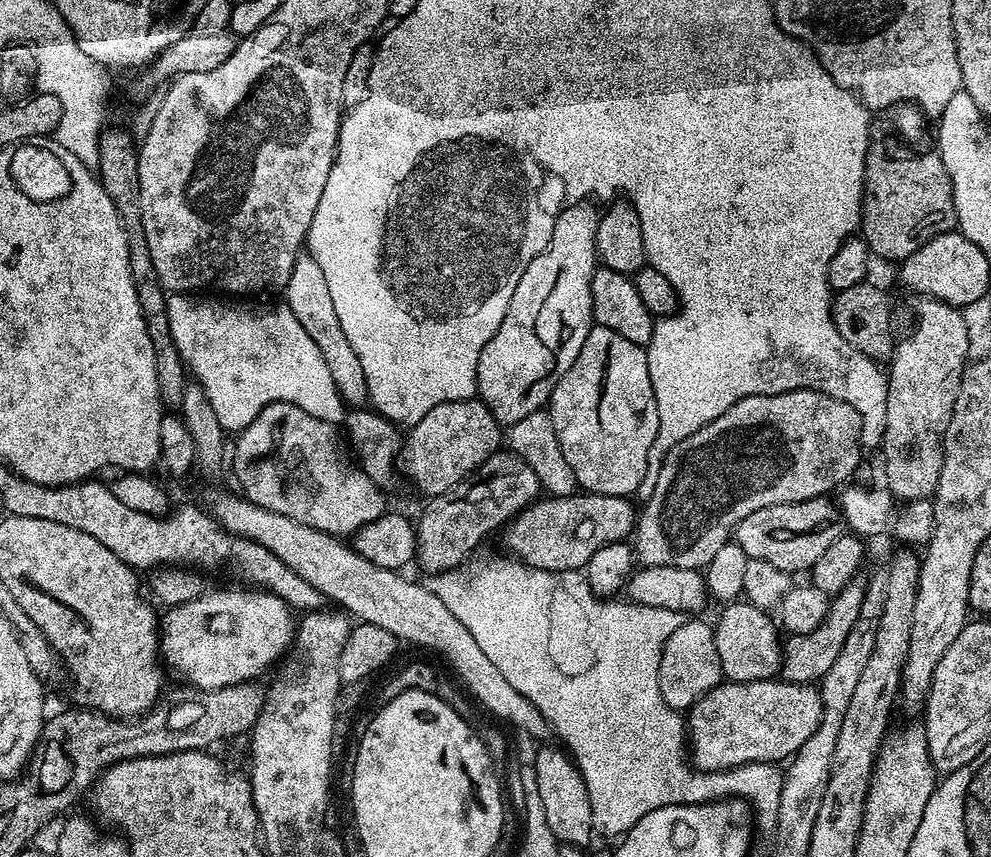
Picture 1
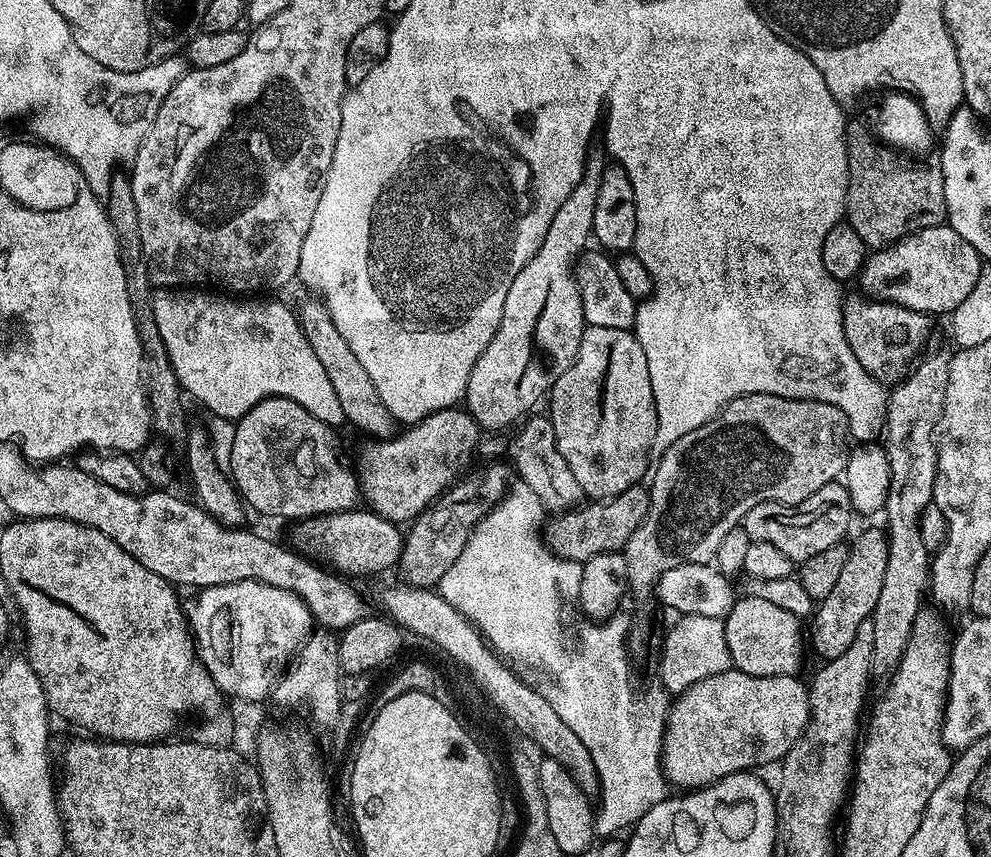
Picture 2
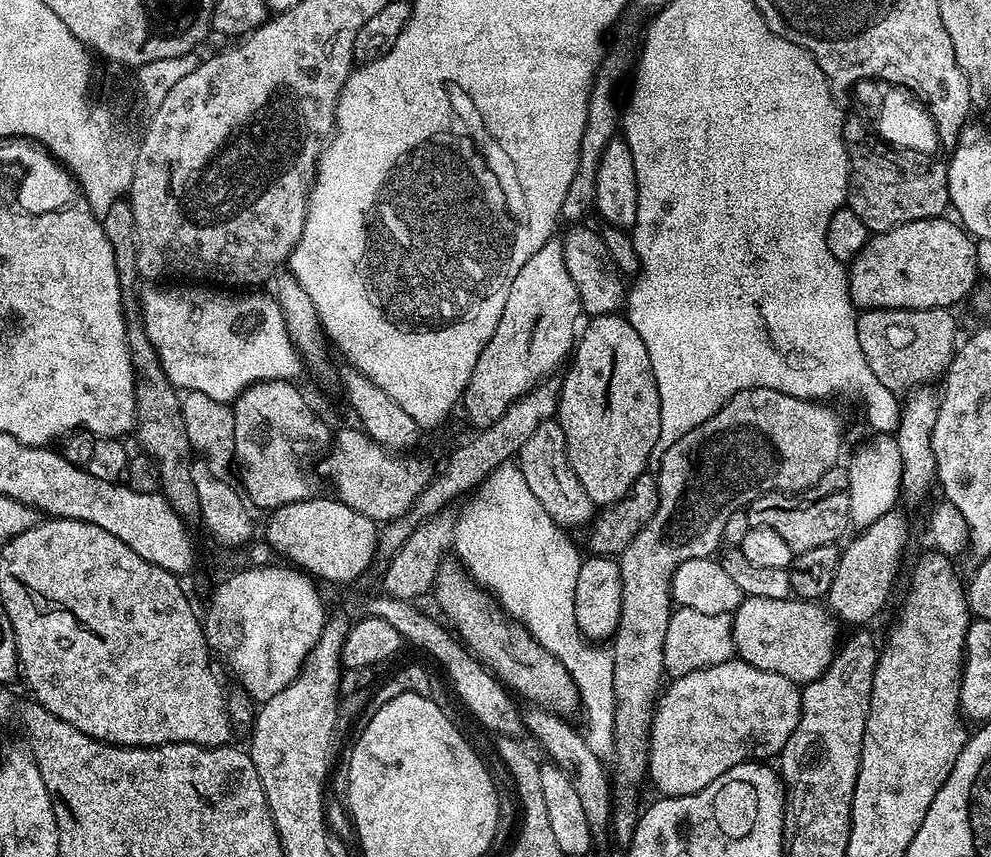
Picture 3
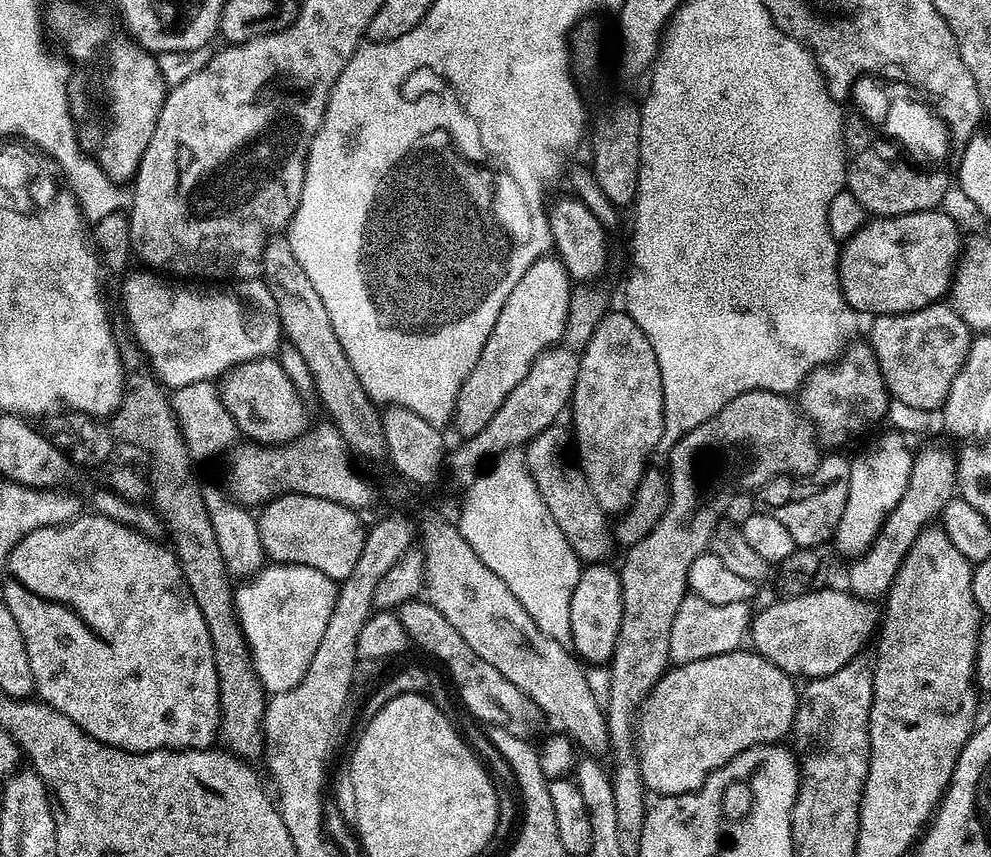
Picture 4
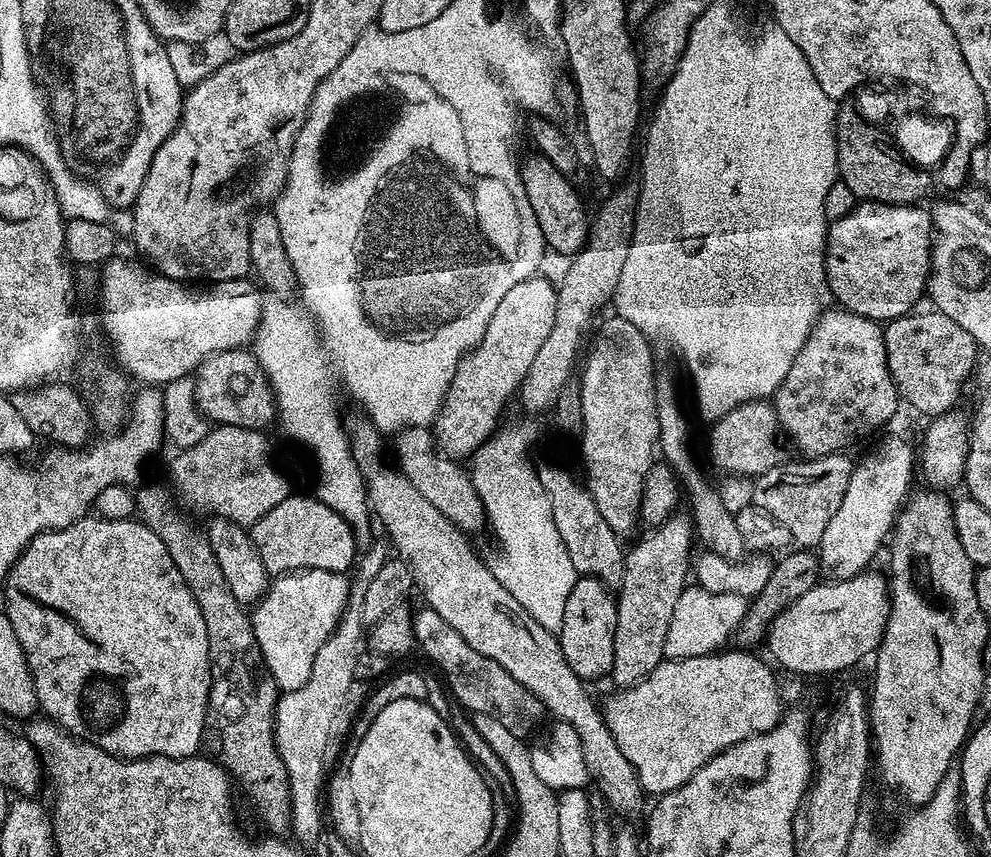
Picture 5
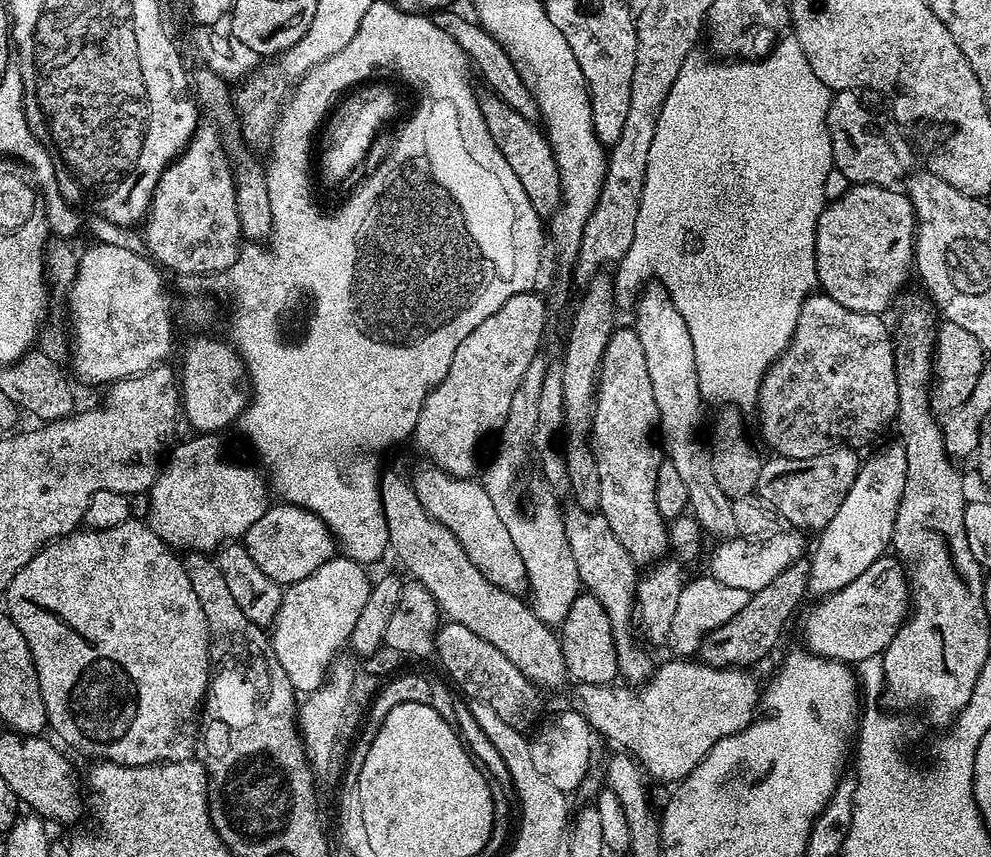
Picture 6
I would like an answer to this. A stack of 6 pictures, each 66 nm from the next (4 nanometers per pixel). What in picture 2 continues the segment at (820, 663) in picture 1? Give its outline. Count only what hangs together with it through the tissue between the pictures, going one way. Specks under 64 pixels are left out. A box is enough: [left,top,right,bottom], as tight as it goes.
[810,528,888,662]

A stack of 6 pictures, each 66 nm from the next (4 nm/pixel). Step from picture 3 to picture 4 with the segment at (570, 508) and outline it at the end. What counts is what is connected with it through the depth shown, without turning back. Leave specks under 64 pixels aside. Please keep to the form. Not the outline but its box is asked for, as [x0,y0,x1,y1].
[524,423,614,565]

